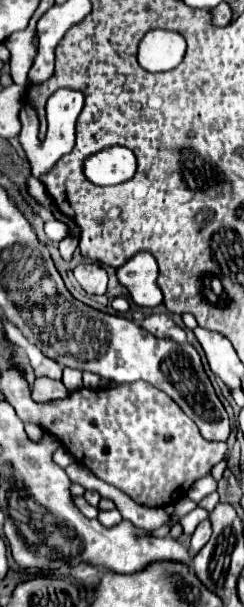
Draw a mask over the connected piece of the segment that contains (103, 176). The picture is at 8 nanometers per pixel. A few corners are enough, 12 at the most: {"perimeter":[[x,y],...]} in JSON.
{"perimeter":[[108,147],[84,163],[94,185],[120,185],[136,173],[126,147]]}

